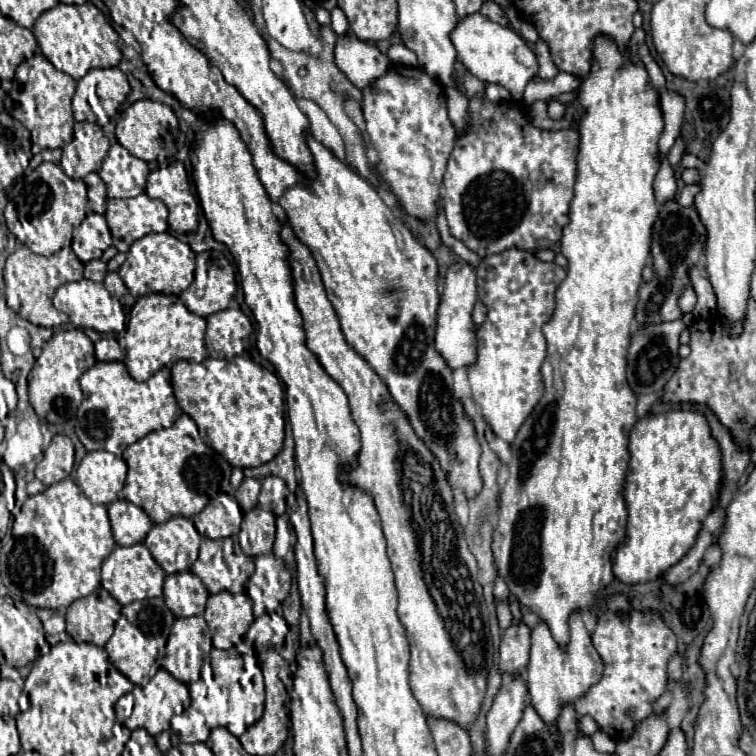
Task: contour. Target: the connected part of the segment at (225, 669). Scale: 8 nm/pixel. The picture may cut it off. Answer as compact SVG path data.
M244 640L229 650L212 648L204 660L200 679L189 685L189 693L190 707L171 718L171 730L179 736L180 742L206 742L211 730L220 726L227 728L233 736L241 736L264 711L265 685L254 648Z

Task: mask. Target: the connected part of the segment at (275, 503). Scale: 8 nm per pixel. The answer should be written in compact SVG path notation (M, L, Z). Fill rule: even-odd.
M267 476L261 480L261 496L259 496L259 506L267 508L275 516L286 513L286 497L289 491L281 478L277 476Z

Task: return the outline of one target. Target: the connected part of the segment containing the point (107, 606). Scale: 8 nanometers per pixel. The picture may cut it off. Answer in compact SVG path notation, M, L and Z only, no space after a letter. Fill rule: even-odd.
M97 588L89 596L75 600L67 608L67 634L75 642L105 646L105 642L113 634L113 626L119 616L121 604L105 588Z

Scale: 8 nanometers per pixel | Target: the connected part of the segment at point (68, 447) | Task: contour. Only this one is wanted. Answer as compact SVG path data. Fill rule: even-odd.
M65 434L53 436L49 448L43 452L43 460L35 468L35 478L45 486L51 486L67 478L73 470L73 442Z

